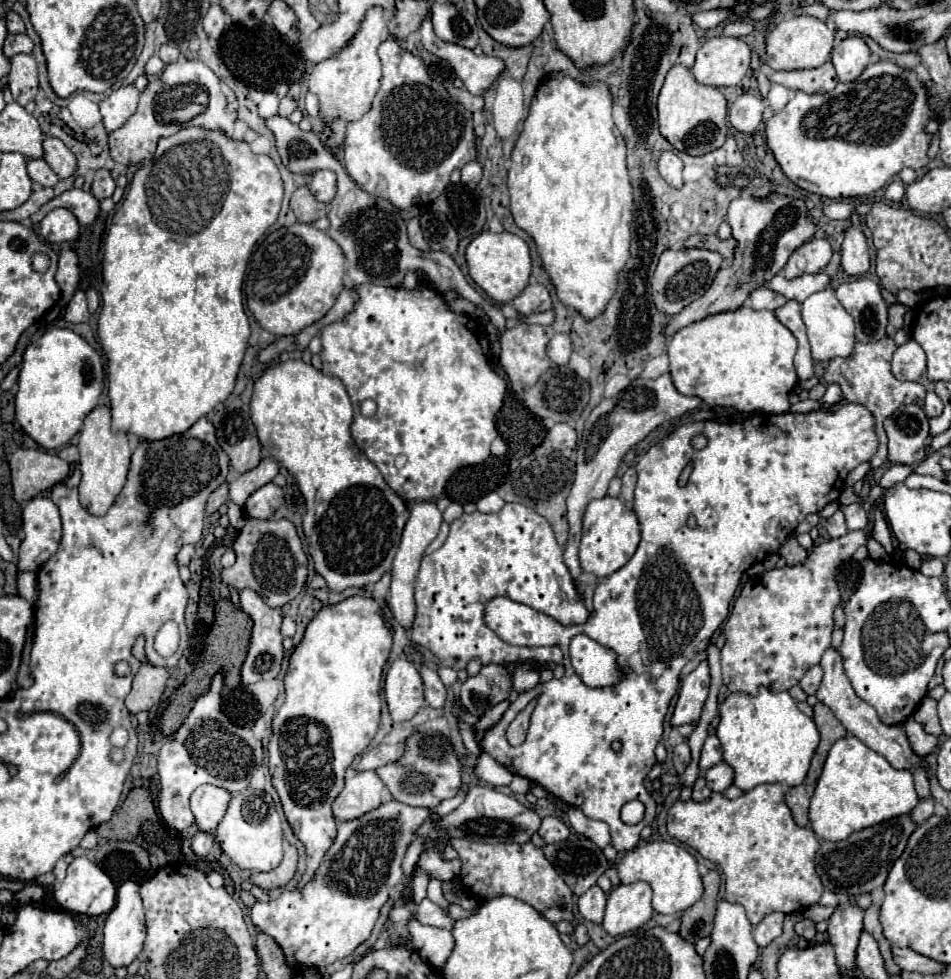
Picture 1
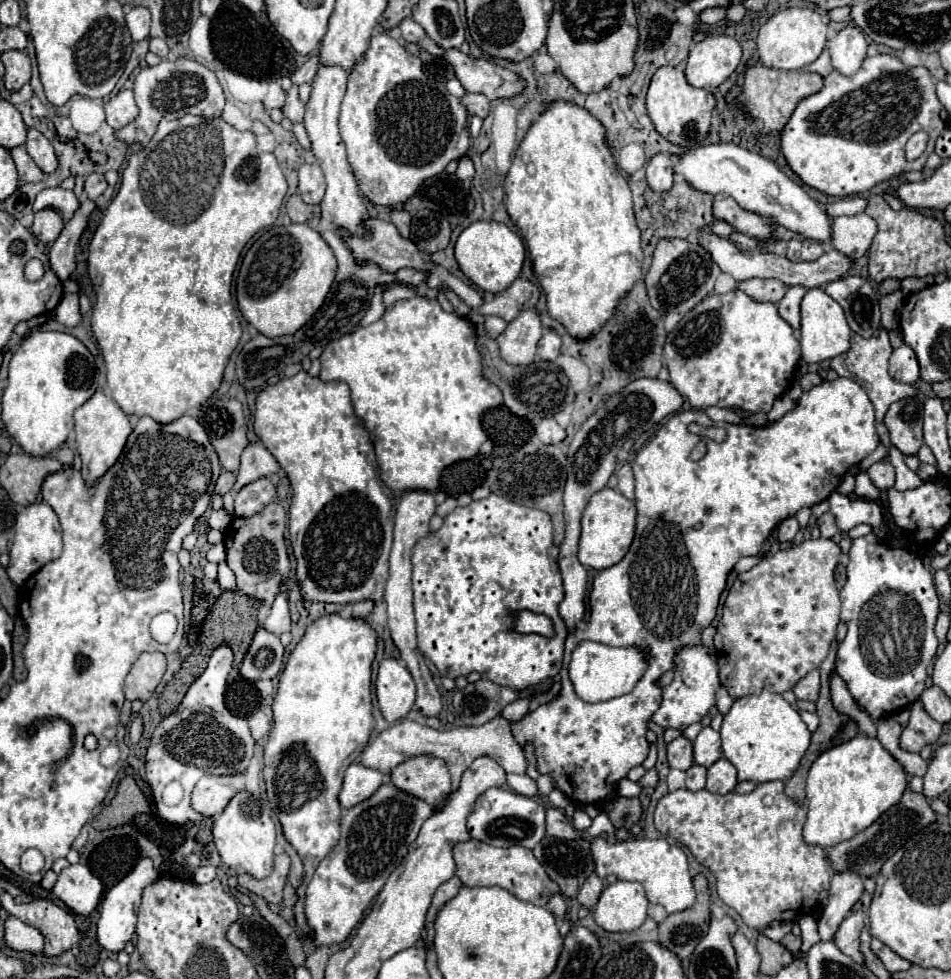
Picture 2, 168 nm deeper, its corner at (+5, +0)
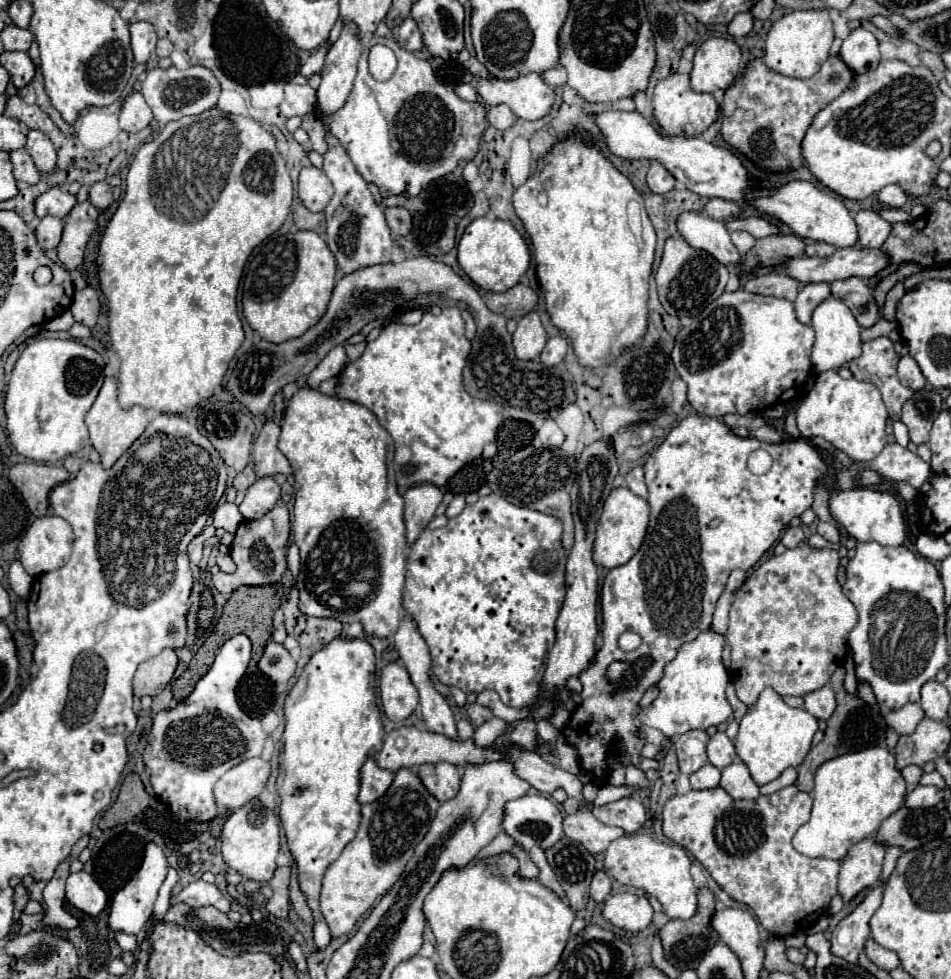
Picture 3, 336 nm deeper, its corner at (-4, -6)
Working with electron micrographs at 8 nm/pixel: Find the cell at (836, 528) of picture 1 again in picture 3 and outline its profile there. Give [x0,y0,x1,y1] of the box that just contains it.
[817,522,841,542]

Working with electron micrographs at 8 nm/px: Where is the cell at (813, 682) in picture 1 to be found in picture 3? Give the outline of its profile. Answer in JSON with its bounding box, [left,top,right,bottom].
[805,684,835,720]

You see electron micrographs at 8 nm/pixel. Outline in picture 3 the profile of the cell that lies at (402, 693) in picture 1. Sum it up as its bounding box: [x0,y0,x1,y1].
[379,662,419,722]

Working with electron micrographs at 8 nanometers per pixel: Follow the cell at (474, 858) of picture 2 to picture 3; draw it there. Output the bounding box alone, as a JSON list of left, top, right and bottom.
[511,846,539,880]

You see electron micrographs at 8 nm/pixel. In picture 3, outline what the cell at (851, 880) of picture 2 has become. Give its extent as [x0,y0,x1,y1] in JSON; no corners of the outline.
[839,838,885,904]

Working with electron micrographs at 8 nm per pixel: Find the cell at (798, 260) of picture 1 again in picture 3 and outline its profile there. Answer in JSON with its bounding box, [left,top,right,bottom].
[807,242,835,258]

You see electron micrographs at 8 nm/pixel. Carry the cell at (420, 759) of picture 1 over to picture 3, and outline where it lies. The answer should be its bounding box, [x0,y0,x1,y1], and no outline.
[417,762,461,802]

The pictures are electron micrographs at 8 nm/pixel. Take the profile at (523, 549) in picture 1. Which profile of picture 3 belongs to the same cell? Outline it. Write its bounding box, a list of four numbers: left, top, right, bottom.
[403,494,567,708]

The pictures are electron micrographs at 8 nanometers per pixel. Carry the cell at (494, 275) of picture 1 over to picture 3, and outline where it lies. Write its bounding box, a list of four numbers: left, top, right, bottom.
[457,218,531,292]

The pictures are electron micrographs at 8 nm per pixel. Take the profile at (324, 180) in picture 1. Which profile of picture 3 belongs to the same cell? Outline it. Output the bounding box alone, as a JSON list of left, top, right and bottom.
[299,166,333,212]

